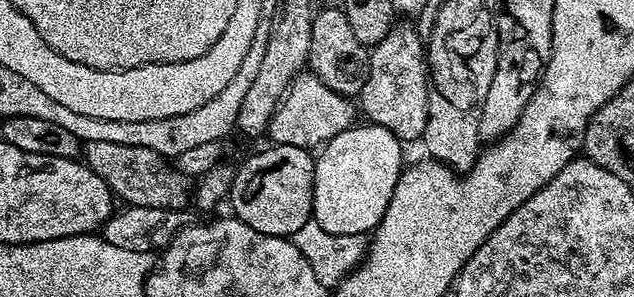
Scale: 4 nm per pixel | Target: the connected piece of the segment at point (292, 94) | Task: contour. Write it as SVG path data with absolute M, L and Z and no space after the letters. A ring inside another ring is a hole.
M302 72L293 78L293 83L289 85L289 90L285 93L285 99L277 105L276 112L271 116L267 127L267 135L269 134L269 142L279 146L294 146L295 148L320 147L322 144L331 141L335 136L354 125L353 110L355 114L355 106L353 106L348 97L339 92L335 92L331 88L327 88L327 84L323 84L319 80L319 76L315 76L312 72Z

